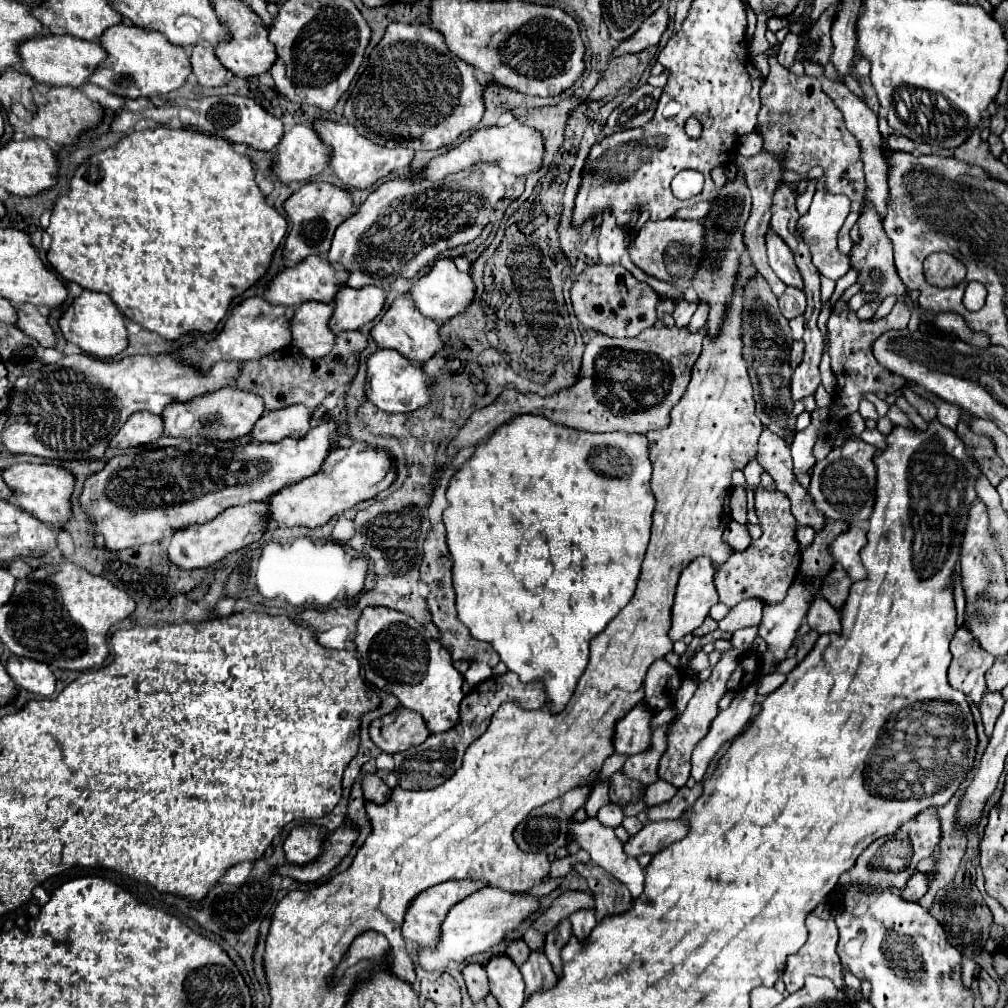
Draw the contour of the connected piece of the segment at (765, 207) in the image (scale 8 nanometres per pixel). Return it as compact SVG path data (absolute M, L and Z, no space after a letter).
M757 154L757 156L751 156L751 158L743 158L743 156L735 156L735 164L743 170L743 174L745 174L745 180L747 180L747 186L749 186L749 190L751 190L751 194L753 194L753 210L751 210L751 216L749 216L749 220L747 220L747 224L745 224L745 248L747 248L747 252L751 254L751 262L753 262L753 266L759 270L759 274L769 282L769 286L771 286L771 290L777 294L777 296L781 296L783 292L785 292L785 284L779 280L779 278L775 278L775 272L771 270L771 266L769 266L769 262L767 262L767 254L765 254L765 226L769 224L769 218L771 218L771 194L773 194L773 190L775 190L775 186L781 182L781 172L783 172L783 168L781 168L781 164L779 164L779 160L775 158L775 156L771 156L771 154Z

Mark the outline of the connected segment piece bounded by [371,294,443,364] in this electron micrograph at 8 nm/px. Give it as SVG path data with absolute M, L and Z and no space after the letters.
M407 294L393 300L393 304L385 312L385 316L371 328L371 338L375 340L377 348L393 348L399 354L403 354L405 358L417 360L421 364L427 362L431 356L435 356L439 352L439 348L443 346L443 342L439 338L439 326L431 318L419 314L419 310L413 306L413 302Z

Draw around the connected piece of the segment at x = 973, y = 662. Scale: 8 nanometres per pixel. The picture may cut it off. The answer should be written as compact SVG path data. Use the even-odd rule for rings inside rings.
M965 622L951 640L951 654L953 662L949 666L949 684L955 690L965 692L971 704L979 704L987 690L985 674L995 662L995 656L987 654L987 650L975 642L975 636L967 630Z

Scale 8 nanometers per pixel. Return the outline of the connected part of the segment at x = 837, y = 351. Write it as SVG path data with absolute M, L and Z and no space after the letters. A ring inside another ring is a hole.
M897 302L889 316L873 320L873 322L859 320L855 316L855 312L849 312L849 308L843 310L841 314L831 314L829 316L829 320L827 320L827 328L829 328L829 334L831 334L829 354L831 354L831 368L833 368L833 374L837 378L837 392L835 392L835 396L837 396L837 400L841 400L845 404L845 410L839 414L841 420L845 420L849 414L853 414L859 408L861 394L865 394L865 392L901 390L905 386L907 380L903 380L901 376L889 372L887 368L883 368L875 360L875 356L871 352L871 342L877 336L881 336L883 332L887 332L887 330L907 328L907 322L909 322L909 314L907 314L907 310L903 310L903 302Z

